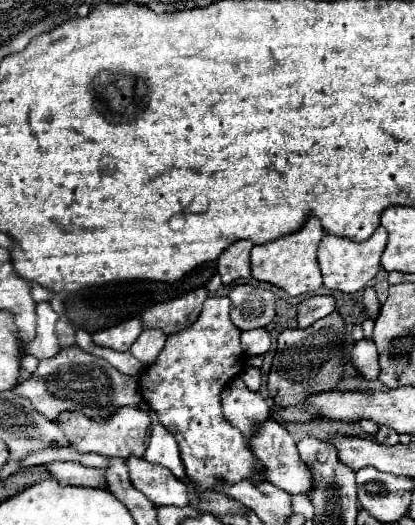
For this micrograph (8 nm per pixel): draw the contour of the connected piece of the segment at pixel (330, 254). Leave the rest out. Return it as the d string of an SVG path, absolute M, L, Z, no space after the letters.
M377 229L367 241L361 241L361 243L345 237L323 235L323 241L319 243L319 249L317 249L317 261L323 273L323 287L333 291L343 291L343 293L355 293L359 289L365 289L367 283L377 275L381 267L381 253L385 245L387 245L385 229Z

